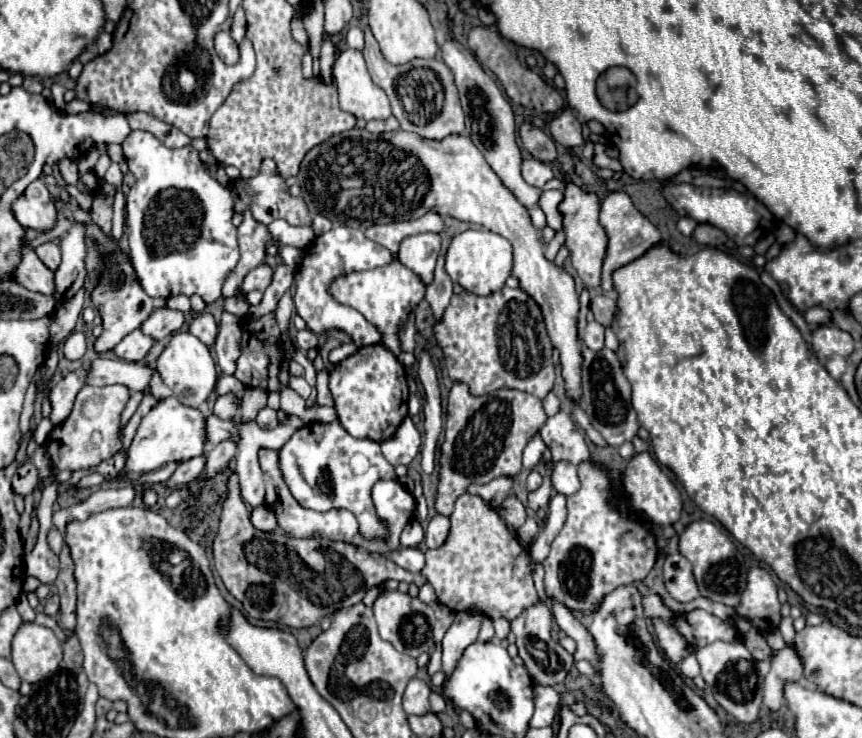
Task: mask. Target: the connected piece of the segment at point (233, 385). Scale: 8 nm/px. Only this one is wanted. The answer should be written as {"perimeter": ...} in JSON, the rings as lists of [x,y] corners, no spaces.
{"perimeter":[[[221,373],[221,375],[217,377],[215,391],[217,391],[217,395],[223,395],[223,393],[231,393],[231,391],[233,391],[233,393],[237,393],[239,399],[241,399],[241,397],[243,397],[243,391],[245,391],[245,385],[241,385],[235,377]]]}

